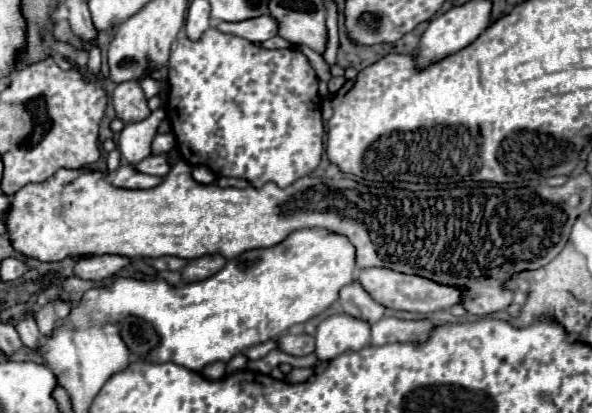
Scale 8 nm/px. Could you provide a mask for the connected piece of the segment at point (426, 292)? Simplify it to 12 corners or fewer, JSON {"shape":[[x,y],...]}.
{"shape":[[386,268],[358,282],[378,304],[428,314],[460,302],[460,290]]}

